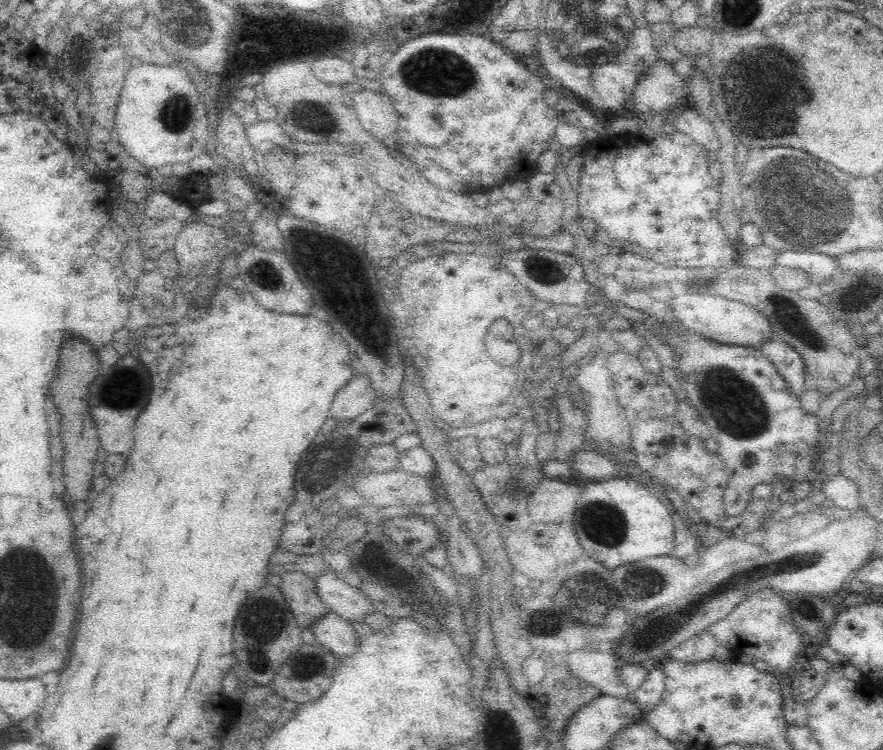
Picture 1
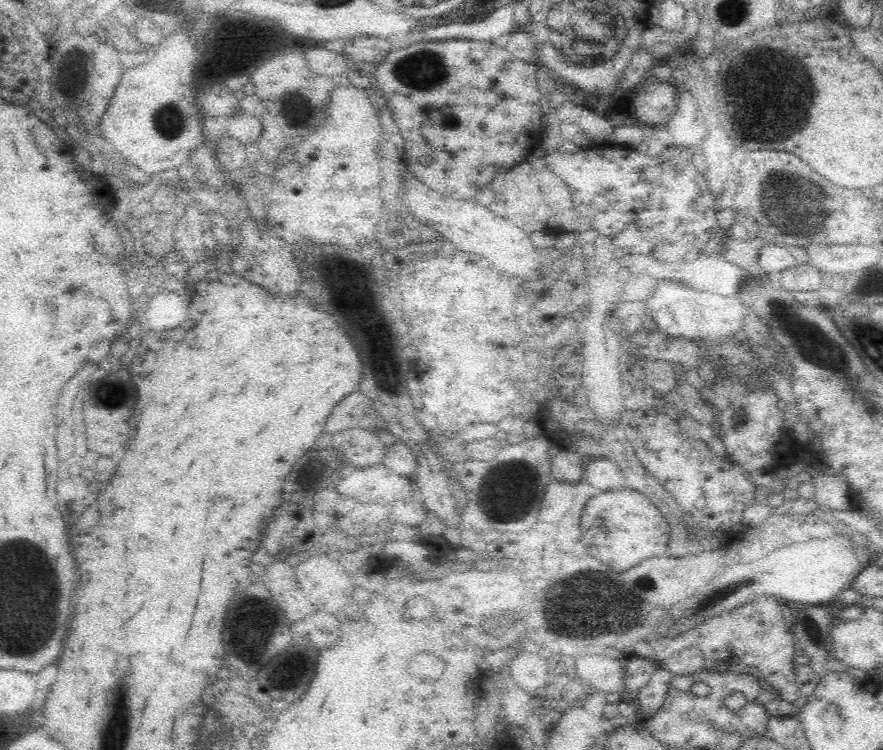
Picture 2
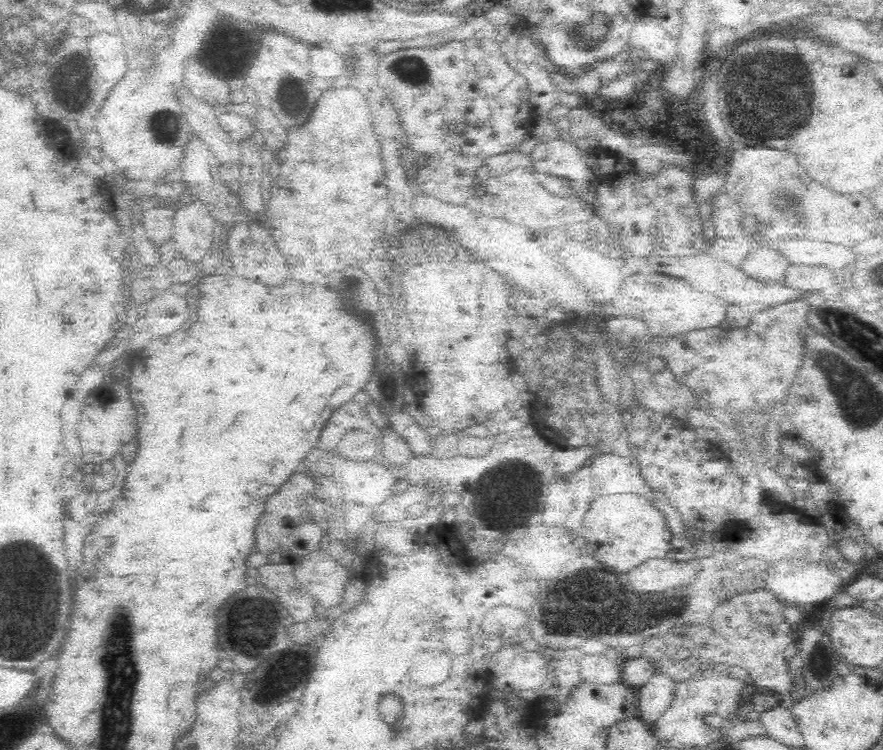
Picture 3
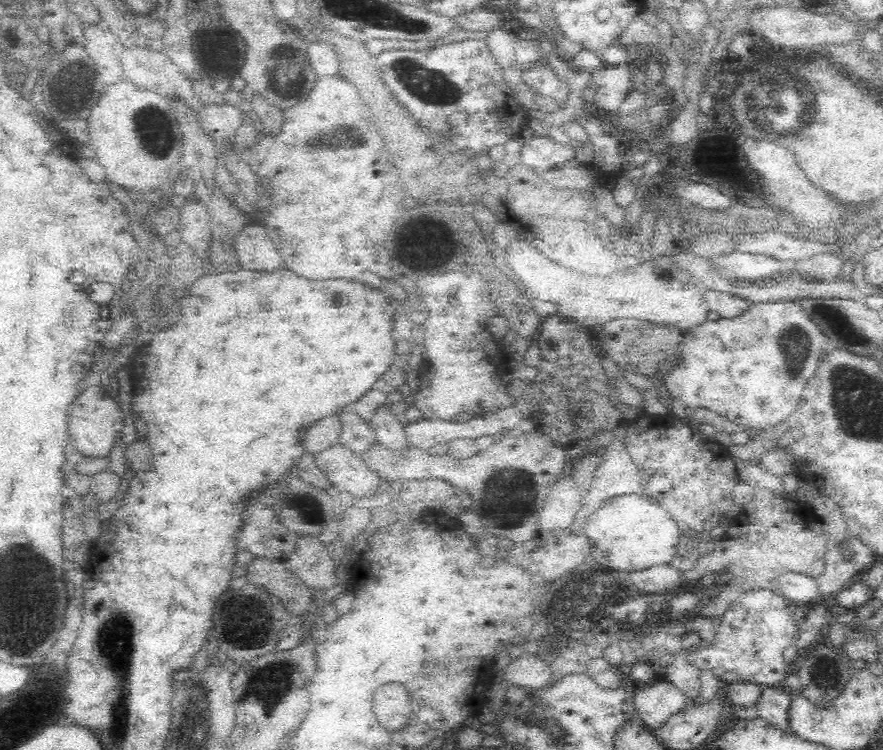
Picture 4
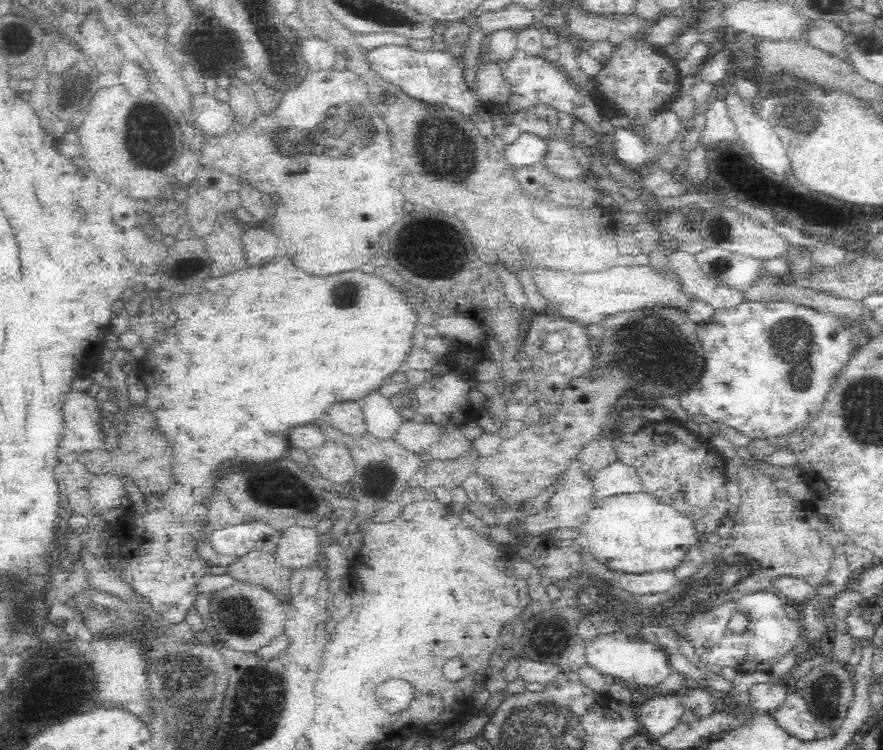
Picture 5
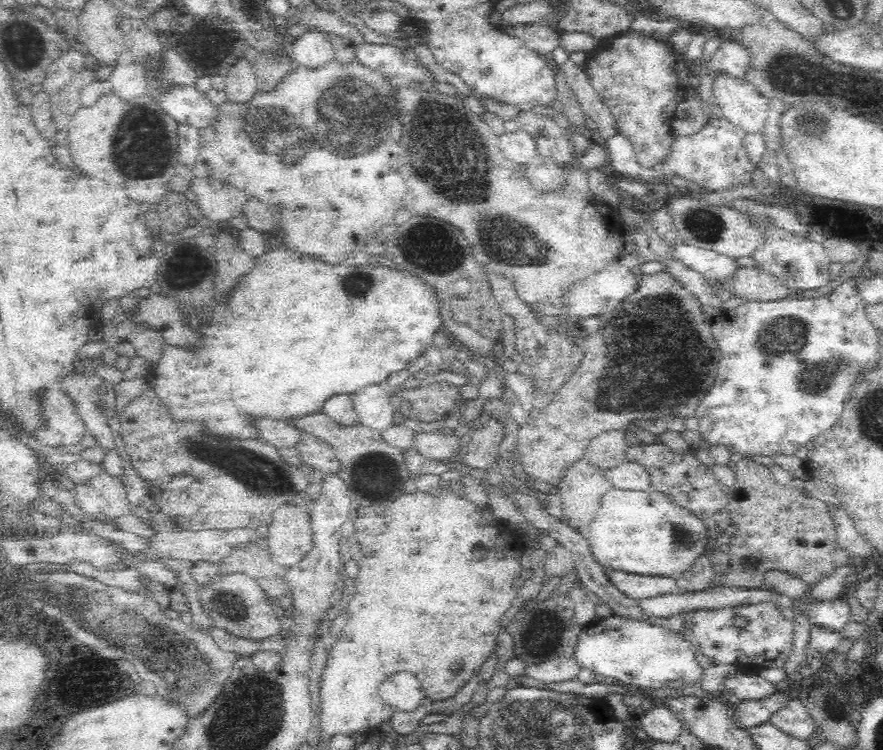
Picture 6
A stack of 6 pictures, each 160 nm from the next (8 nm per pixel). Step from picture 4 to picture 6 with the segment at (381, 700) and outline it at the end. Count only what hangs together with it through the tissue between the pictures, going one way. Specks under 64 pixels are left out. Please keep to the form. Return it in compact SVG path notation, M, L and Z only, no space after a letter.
M410 672L393 674L381 682L379 695L386 708L393 707L399 712L415 710L425 703L419 680Z

